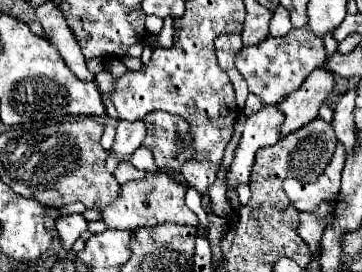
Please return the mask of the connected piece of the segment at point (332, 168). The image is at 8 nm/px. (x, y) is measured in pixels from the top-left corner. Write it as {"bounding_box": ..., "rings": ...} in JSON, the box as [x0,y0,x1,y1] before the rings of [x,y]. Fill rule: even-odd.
{"bounding_box":[283,141,345,211],"rings":[[[337,141],[335,153],[315,183],[299,183],[297,179],[285,179],[283,189],[297,211],[313,211],[317,203],[337,199],[341,187],[341,167],[345,165],[345,147]]]}

